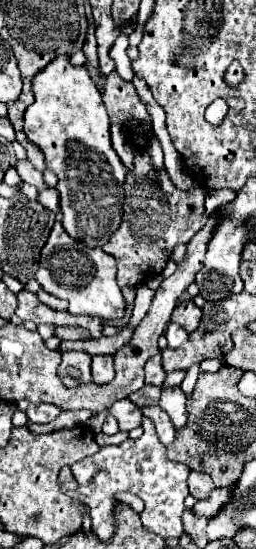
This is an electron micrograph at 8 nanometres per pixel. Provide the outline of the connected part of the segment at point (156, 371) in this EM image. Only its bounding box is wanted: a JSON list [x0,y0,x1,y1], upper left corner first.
[144,354,166,386]

